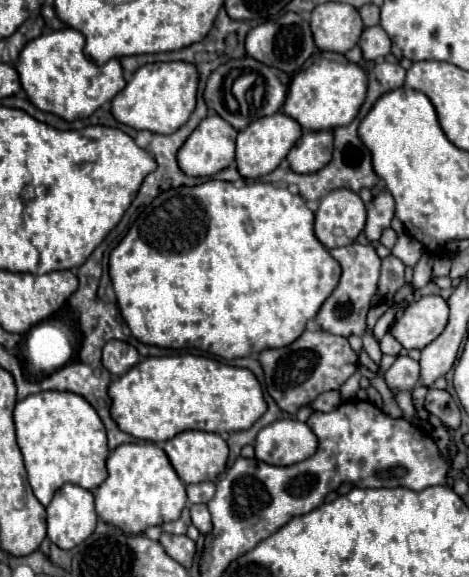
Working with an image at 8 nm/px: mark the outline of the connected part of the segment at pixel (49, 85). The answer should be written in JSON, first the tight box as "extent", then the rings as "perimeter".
{"extent":[16,29,126,121],"perimeter":[[[62,29],[40,35],[22,49],[16,71],[28,99],[40,111],[54,113],[64,121],[86,119],[126,87],[118,59],[110,59],[106,65],[98,67],[84,57],[82,49],[84,37],[76,29]]]}

